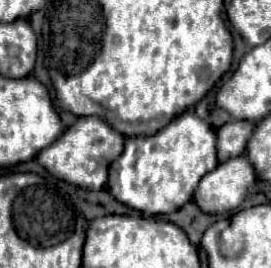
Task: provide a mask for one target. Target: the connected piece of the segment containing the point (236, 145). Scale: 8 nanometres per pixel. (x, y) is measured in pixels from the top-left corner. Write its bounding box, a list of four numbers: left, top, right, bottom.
[216,121,254,161]

